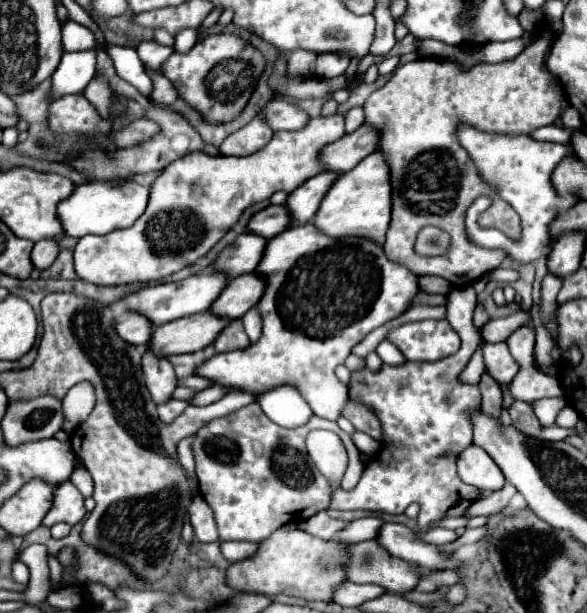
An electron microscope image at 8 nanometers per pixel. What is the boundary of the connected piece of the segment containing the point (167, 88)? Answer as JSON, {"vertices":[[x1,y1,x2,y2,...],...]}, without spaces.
{"vertices":[[149,73,149,77,153,79,153,93,151,93,151,97,149,99,157,99,159,103,175,103,177,99,179,99,179,95,177,95,177,89,173,87,173,83,167,79,167,77,163,77,163,75,157,75,157,73]]}

